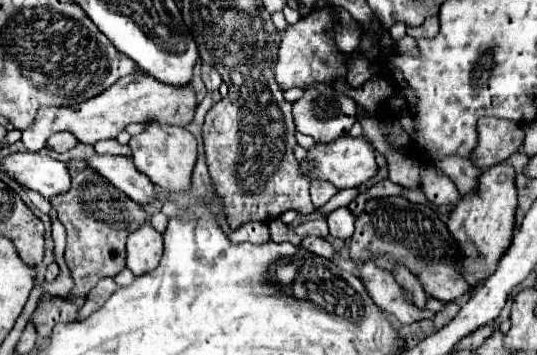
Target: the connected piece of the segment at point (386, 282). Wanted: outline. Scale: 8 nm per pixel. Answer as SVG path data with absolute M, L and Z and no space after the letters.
M363 261L357 263L359 277L369 293L369 297L379 303L383 311L389 315L395 315L395 319L403 325L421 321L421 319L431 319L433 313L429 309L419 311L413 303L407 303L405 297L401 295L401 287L393 279L393 275L381 267L377 267L373 261Z

